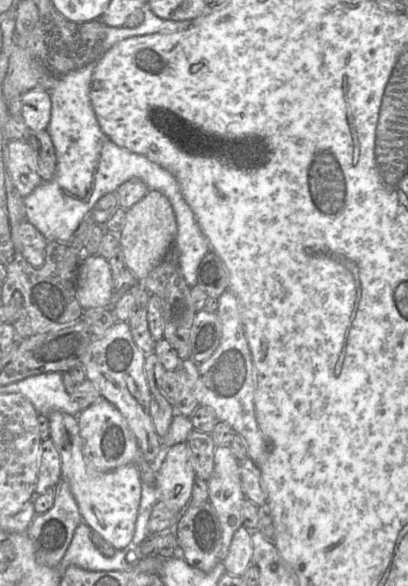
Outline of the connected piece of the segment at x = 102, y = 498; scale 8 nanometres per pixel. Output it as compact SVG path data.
M54 411L47 418L50 438L61 457L61 478L69 483L82 521L116 550L127 548L133 539L141 499L142 481L136 465L129 463L107 472L98 472L87 467L82 452L82 438L77 416Z

